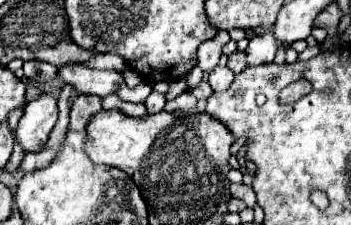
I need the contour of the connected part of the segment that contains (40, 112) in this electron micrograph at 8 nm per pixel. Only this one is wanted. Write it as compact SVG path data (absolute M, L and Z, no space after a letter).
M41 93L25 105L17 127L17 139L25 151L41 151L47 145L51 129L57 123L57 115L57 97L53 93Z

